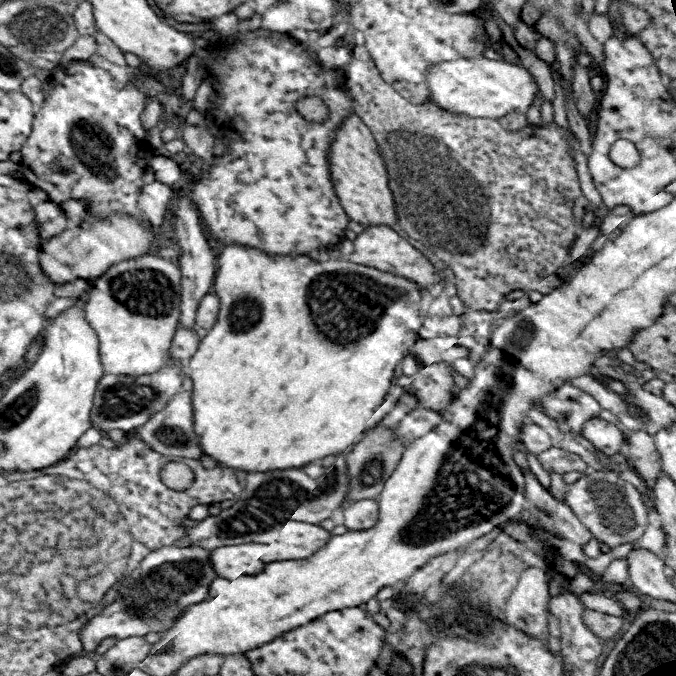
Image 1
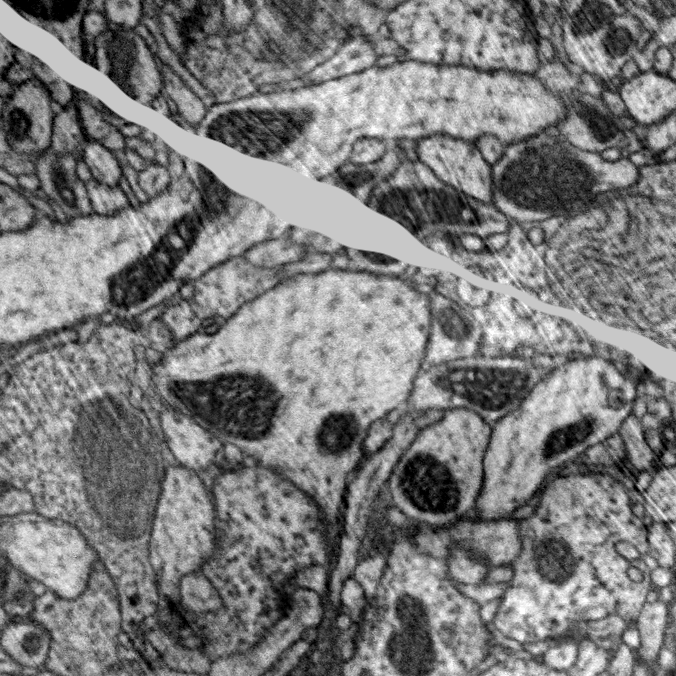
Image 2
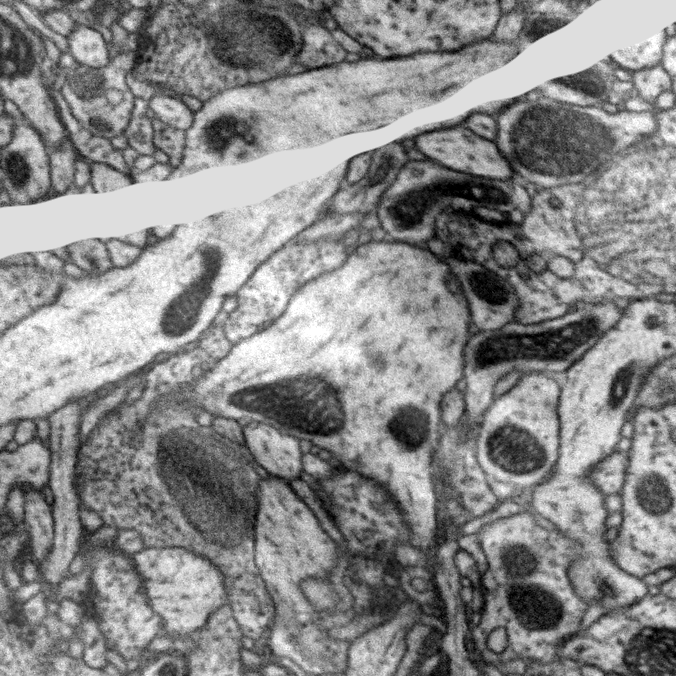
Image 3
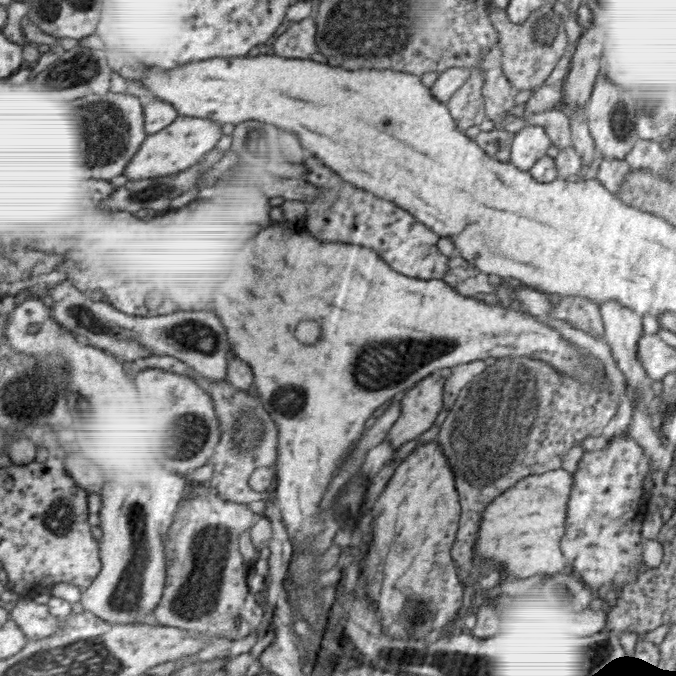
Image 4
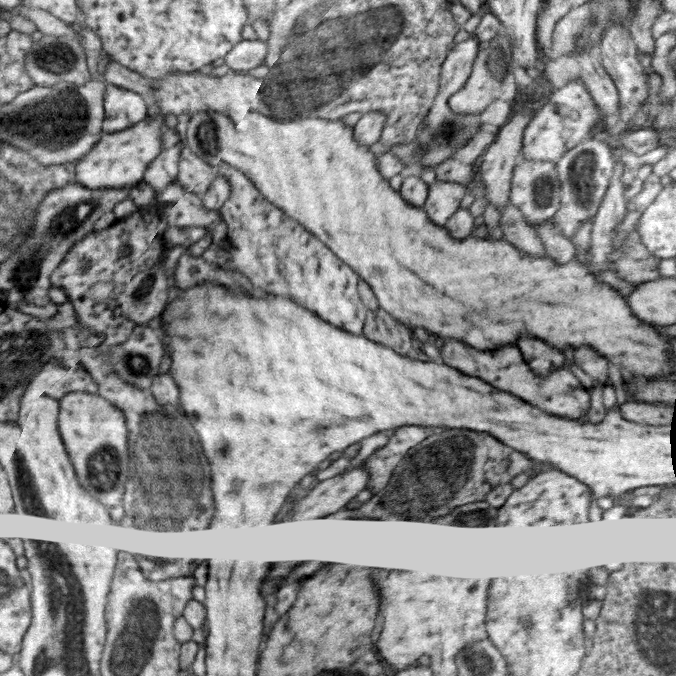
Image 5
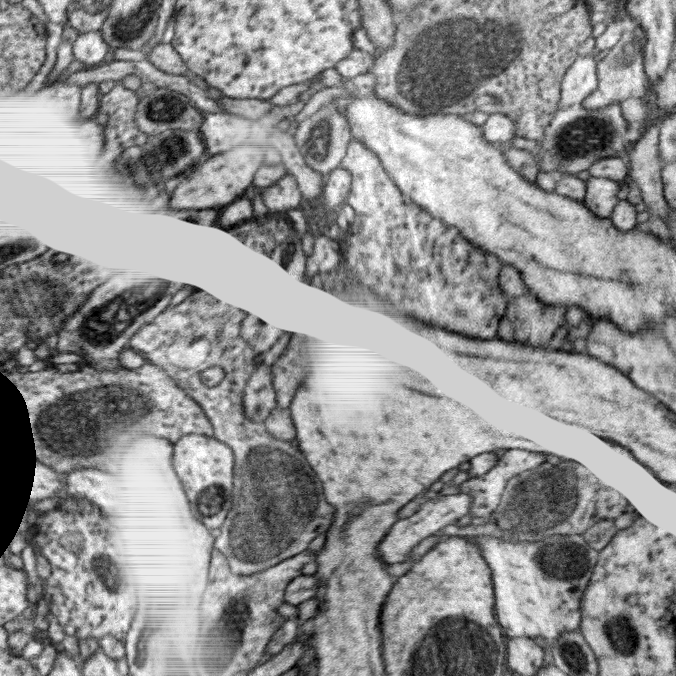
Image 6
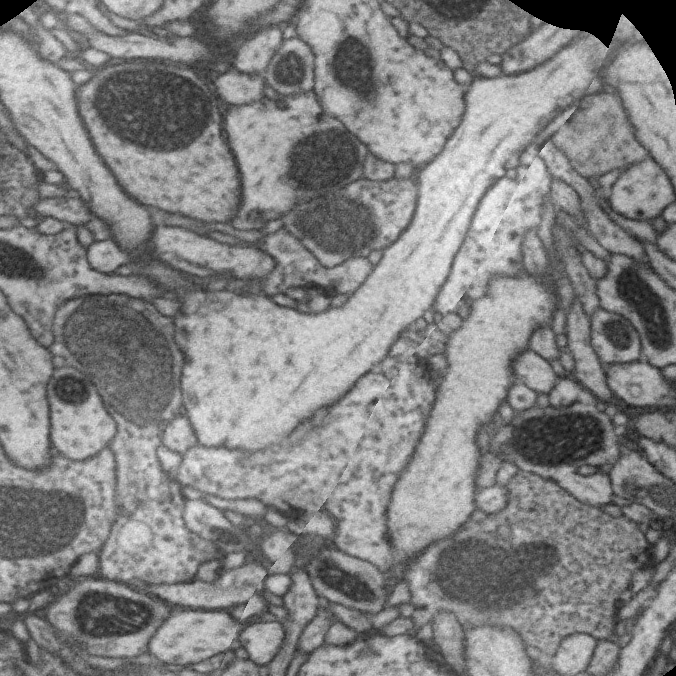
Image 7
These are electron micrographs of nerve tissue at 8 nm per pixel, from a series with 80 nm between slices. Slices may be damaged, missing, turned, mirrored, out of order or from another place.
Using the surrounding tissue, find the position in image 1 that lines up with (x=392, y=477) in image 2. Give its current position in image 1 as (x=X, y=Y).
(x=179, y=282)

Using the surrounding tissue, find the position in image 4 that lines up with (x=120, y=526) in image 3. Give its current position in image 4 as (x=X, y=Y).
(x=587, y=444)

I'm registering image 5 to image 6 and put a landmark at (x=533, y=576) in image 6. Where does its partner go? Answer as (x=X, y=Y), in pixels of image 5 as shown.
(x=423, y=589)

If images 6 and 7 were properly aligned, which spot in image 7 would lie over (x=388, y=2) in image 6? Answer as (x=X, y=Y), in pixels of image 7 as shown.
(x=472, y=659)

